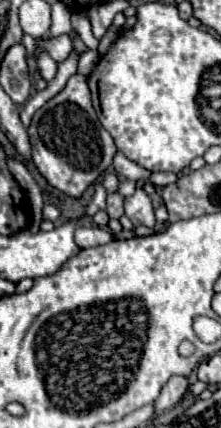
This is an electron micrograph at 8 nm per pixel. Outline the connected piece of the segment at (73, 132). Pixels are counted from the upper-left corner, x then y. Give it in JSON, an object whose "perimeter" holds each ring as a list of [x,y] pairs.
{"perimeter":[[[80,73],[72,75],[66,87],[34,113],[28,135],[32,143],[32,159],[38,171],[46,177],[48,185],[72,197],[80,197],[90,185],[94,185],[110,167],[116,153],[110,133],[100,125],[92,107],[86,77]]]}

